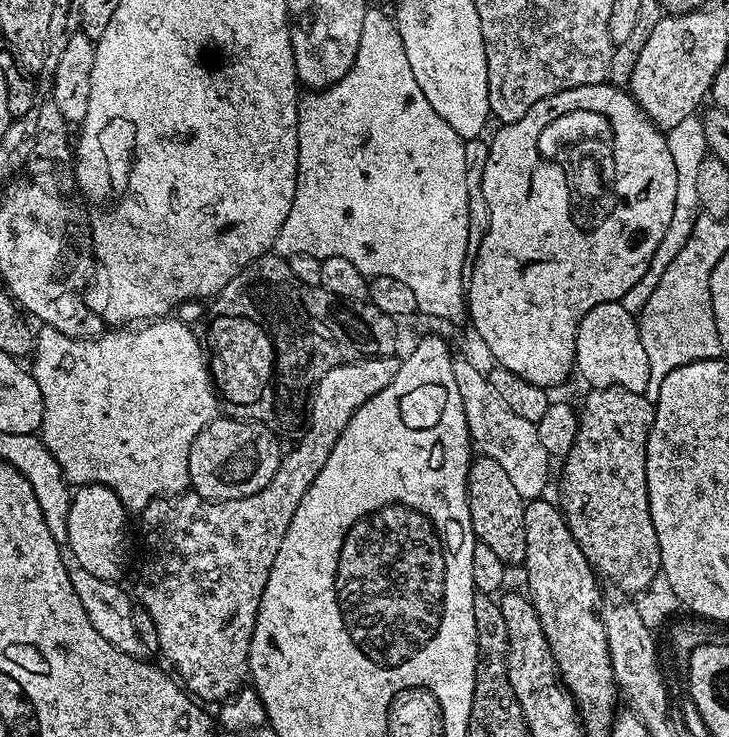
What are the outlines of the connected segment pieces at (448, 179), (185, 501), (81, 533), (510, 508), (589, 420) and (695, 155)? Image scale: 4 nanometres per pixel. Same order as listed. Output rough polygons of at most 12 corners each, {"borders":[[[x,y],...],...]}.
{"borders":[[[369,7],[275,255],[466,320],[465,141]],[[401,357],[334,366],[258,494],[144,507],[134,596],[197,701],[245,687],[270,566]],[[101,484],[72,492],[67,551],[123,581],[130,513]],[[494,458],[468,467],[479,543],[507,566],[526,558],[526,501]],[[592,388],[558,507],[624,594],[661,575],[643,392]],[[696,116],[667,129],[678,194],[650,266],[618,301],[638,314],[686,246],[706,149]]]}

